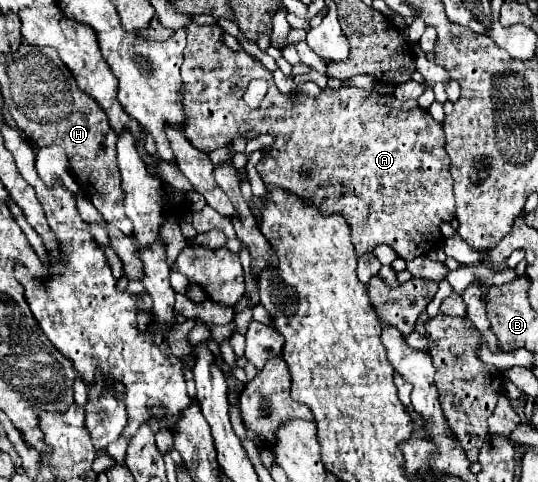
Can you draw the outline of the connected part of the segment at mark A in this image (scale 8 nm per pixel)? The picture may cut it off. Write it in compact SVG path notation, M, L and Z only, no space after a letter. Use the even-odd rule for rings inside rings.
M187 25L187 47L185 61L181 65L183 79L183 109L185 123L183 135L197 147L199 151L211 151L223 147L237 139L239 135L247 135L249 139L259 133L275 133L277 141L273 147L267 147L265 159L257 165L265 183L289 187L291 193L301 195L315 201L315 205L327 213L343 213L351 231L353 245L357 257L373 251L379 243L391 245L399 257L405 261L415 259L431 249L439 247L441 231L439 225L443 221L451 221L455 215L455 199L453 199L453 177L449 175L449 155L445 155L445 135L441 123L433 121L433 117L417 105L417 101L397 101L391 95L381 95L377 91L365 91L357 87L341 87L341 89L323 89L319 97L307 97L299 93L283 95L275 83L273 75L245 51L231 51L223 43L225 31L219 25ZM251 79L269 81L269 91L263 97L263 105L251 109L243 101L243 93Z

